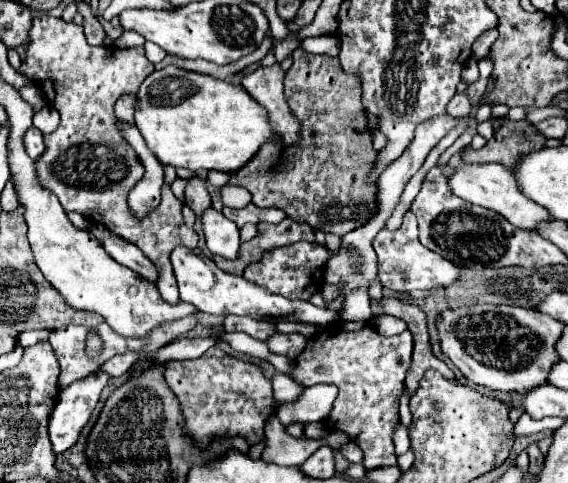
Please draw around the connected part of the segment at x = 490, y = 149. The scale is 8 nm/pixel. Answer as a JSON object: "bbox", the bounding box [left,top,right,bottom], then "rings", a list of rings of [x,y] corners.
{"bbox":[463,120,547,166],"rings":[[[505,120],[503,126],[493,134],[493,138],[481,148],[469,148],[463,156],[465,162],[497,162],[503,166],[513,166],[517,154],[543,148],[547,138],[535,132],[535,126],[527,120]]]}

